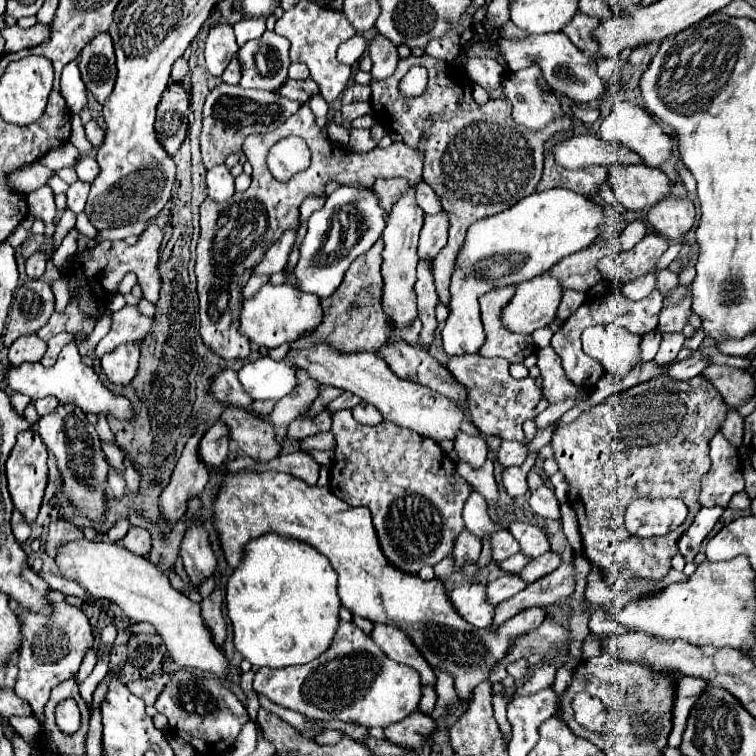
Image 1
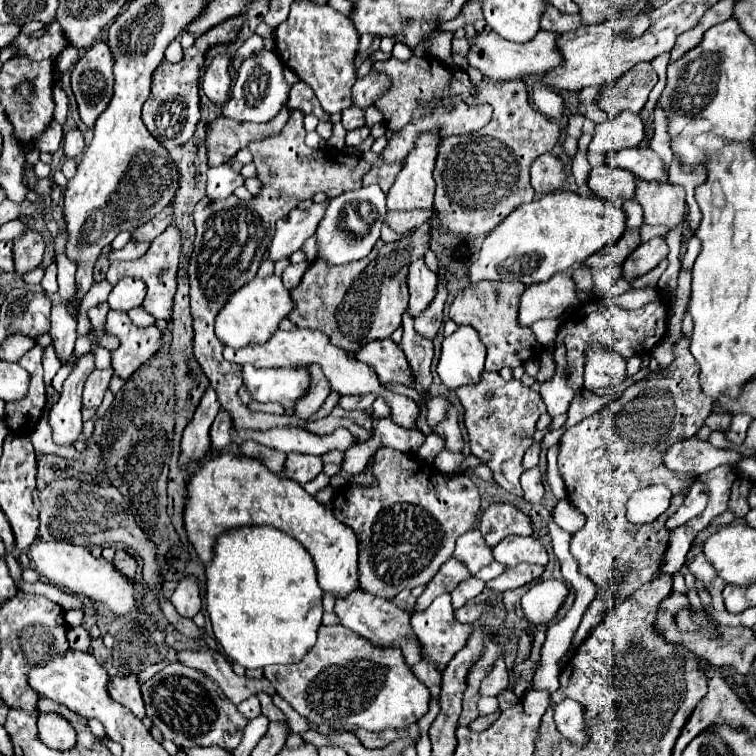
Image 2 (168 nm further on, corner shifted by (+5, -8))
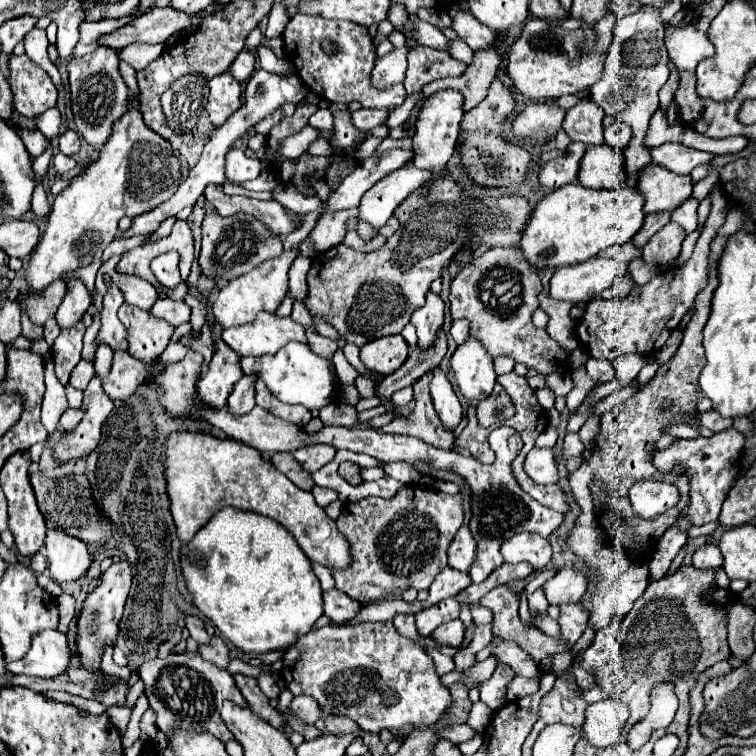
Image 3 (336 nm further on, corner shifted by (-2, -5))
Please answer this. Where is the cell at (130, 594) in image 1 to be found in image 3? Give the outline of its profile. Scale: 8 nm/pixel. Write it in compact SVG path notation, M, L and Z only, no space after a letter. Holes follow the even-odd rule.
M48 531L44 547L48 557L48 569L56 583L78 581L88 573L92 565L88 545L72 535L60 531Z

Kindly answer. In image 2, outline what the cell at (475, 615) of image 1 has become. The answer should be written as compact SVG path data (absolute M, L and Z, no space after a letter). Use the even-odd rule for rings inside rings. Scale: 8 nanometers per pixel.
M441 594L427 610L413 614L411 622L423 652L431 658L439 658L441 670L471 636L471 626L455 620L449 594Z

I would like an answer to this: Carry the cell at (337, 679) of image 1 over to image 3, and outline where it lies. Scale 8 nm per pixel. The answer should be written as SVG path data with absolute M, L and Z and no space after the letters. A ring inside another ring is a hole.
M378 621L378 623L352 623L352 625L328 625L328 627L320 627L320 629L314 629L310 631L308 635L302 635L284 655L282 655L282 677L286 681L286 687L292 691L292 695L308 695L308 697L314 697L320 705L320 709L324 711L324 715L344 715L344 717L350 717L354 719L364 731L368 733L380 733L382 729L390 729L390 731L396 731L396 729L402 729L406 725L410 727L426 727L426 725L432 725L440 719L440 715L448 709L450 705L450 693L448 689L440 683L440 677L436 675L434 671L434 663L428 655L424 655L424 651L420 651L420 647L416 647L416 643L412 643L410 639L404 639L396 627L392 627L392 621Z

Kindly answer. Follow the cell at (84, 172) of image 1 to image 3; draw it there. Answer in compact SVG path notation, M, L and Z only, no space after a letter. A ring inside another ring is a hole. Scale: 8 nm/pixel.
M58 153L58 155L54 157L54 167L56 167L56 171L60 171L60 173L70 171L70 169L74 169L76 165L78 165L78 161L76 161L74 157L66 157L66 155L62 155L62 153Z

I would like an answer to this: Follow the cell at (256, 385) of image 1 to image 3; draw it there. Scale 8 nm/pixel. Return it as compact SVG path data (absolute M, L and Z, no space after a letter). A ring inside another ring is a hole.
M288 343L276 355L262 355L262 357L240 357L240 367L246 377L256 377L266 383L266 387L284 403L298 403L312 409L322 409L332 401L332 373L330 363L320 359L310 351L304 343Z

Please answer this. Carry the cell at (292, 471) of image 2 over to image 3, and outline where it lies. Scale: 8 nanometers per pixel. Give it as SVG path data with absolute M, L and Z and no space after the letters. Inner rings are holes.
M316 445L316 447L302 447L294 453L296 461L308 471L314 473L320 467L324 467L326 463L330 463L336 455L336 449L330 445Z

